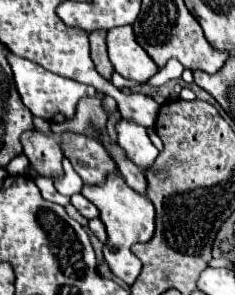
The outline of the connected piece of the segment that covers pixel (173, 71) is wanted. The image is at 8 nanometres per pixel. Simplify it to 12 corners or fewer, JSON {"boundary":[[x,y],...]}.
{"boundary":[[170,59],[154,78],[150,86],[180,78],[184,72],[178,60]]}

